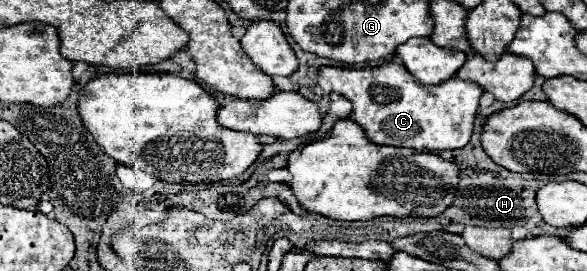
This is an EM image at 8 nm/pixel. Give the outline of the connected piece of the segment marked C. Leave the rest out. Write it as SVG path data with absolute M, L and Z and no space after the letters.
M384 62L374 68L320 66L318 76L330 80L332 90L354 104L352 120L372 142L414 148L418 152L464 148L472 136L478 100L484 92L474 82L458 78L450 78L436 86L424 86L418 84L402 64L394 62Z

